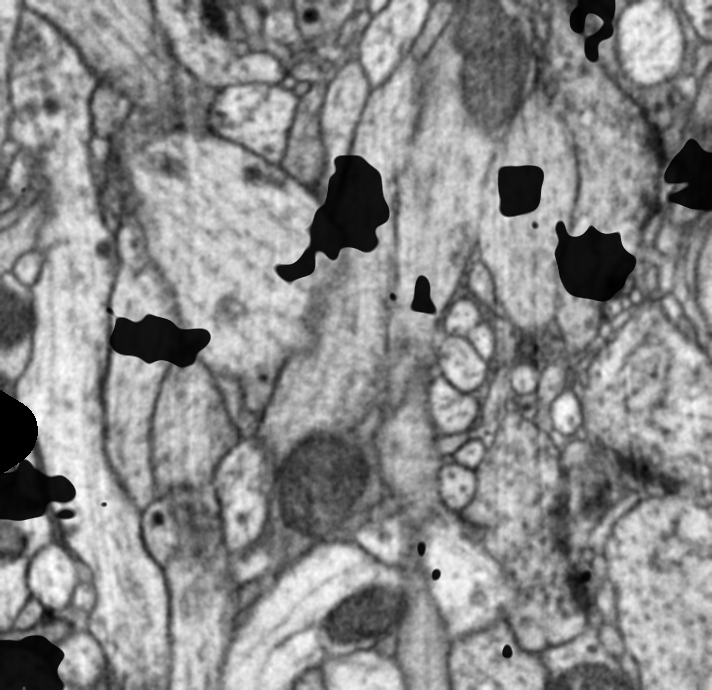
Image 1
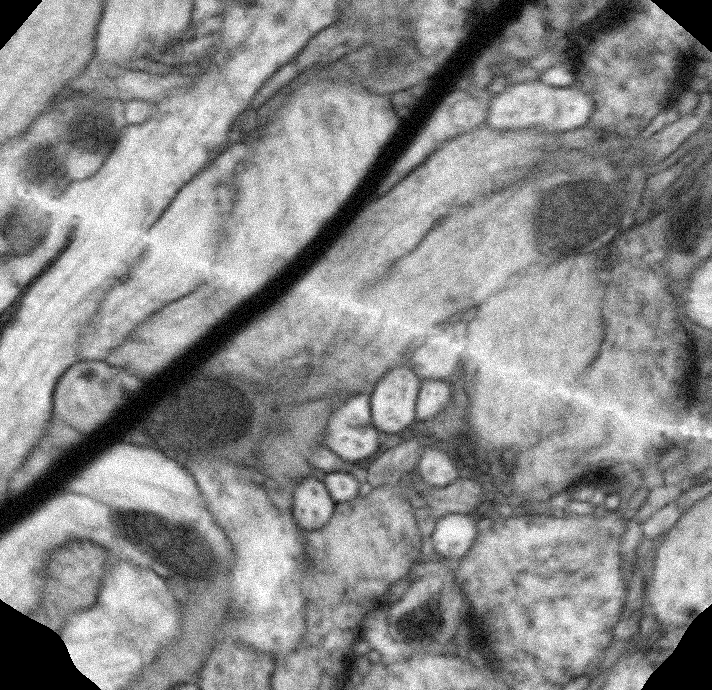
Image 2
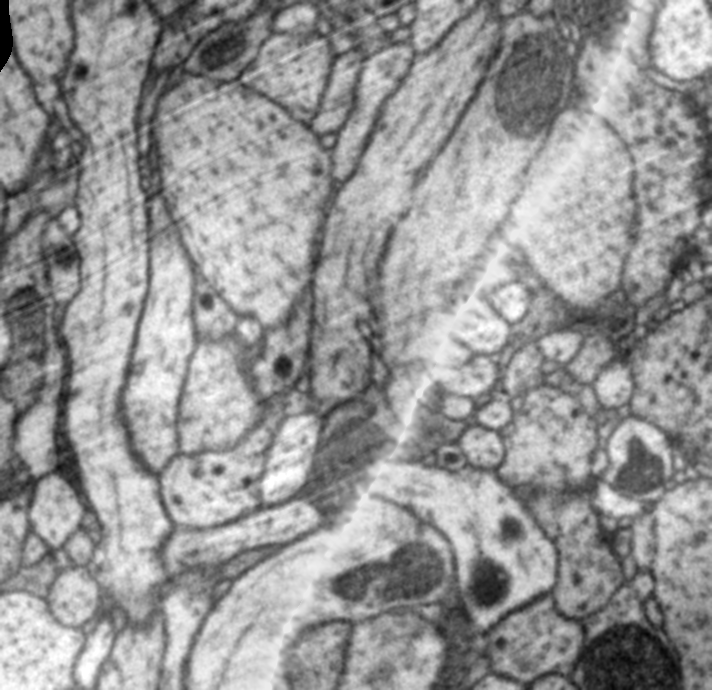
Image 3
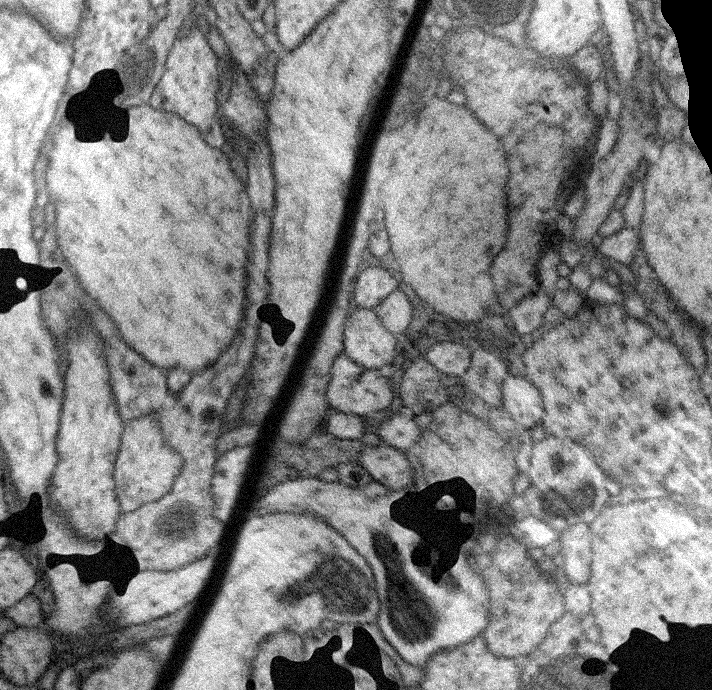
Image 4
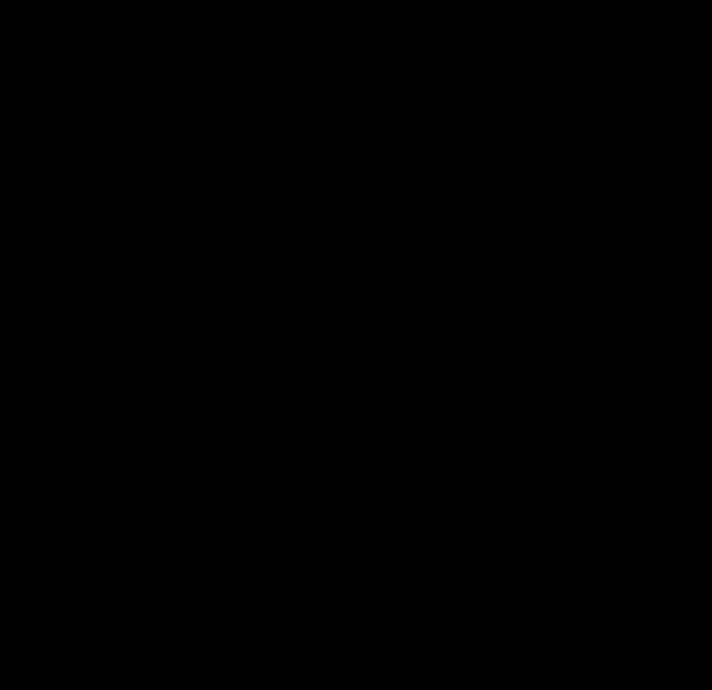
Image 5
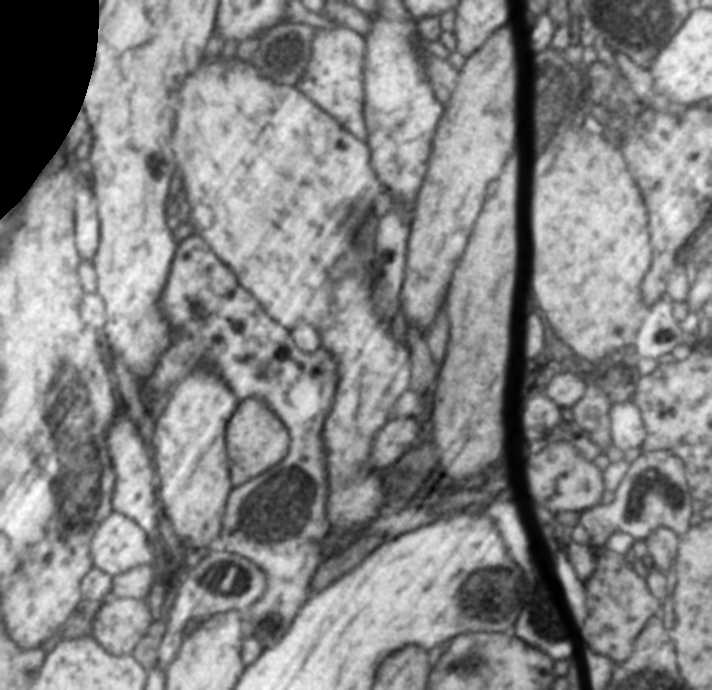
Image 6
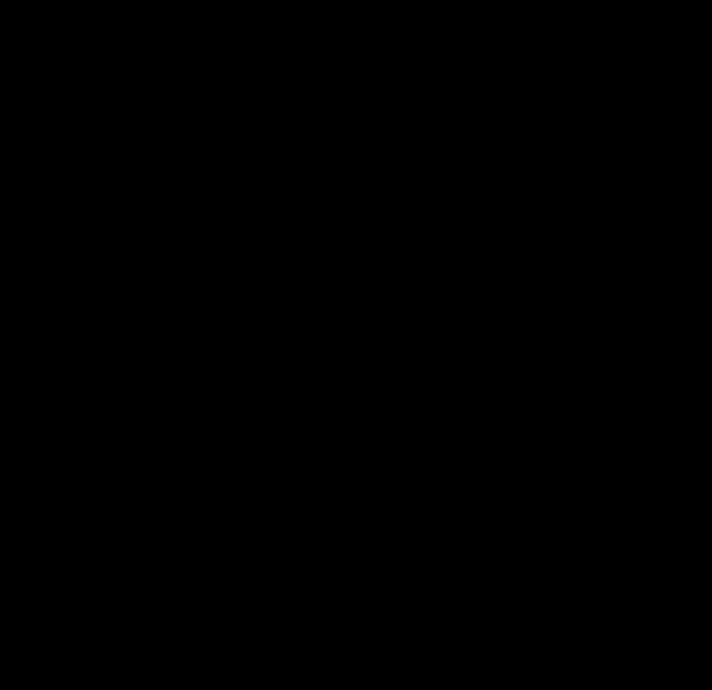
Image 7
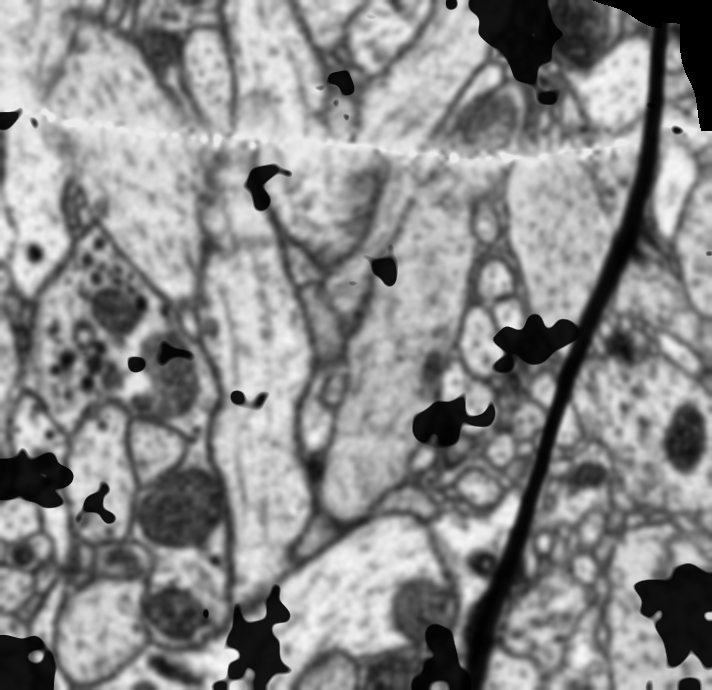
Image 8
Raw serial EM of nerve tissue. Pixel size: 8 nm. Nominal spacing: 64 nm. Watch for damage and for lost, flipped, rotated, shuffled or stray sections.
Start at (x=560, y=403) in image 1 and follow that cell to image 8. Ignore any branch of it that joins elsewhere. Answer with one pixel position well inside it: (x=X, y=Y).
(x=566, y=427)

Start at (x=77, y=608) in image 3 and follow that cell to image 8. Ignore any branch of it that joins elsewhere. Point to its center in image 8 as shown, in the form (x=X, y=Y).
(x=8, y=589)

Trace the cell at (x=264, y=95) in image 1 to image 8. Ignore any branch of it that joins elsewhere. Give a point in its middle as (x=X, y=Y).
(x=207, y=75)

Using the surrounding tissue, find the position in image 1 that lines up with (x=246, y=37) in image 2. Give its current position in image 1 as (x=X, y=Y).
(x=39, y=138)

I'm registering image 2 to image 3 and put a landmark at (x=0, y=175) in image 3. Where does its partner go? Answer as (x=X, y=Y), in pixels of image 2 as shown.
(x=104, y=34)

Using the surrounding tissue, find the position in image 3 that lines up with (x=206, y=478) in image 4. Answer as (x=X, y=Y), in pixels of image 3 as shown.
(x=271, y=441)

